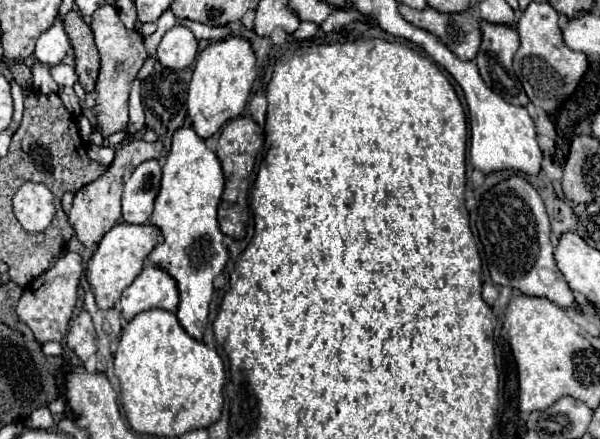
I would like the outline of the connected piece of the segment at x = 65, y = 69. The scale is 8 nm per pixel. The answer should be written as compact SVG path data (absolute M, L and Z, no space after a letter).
M58 64L58 66L52 66L50 72L52 72L54 80L56 80L60 86L64 86L64 84L66 84L66 86L72 86L72 84L76 82L76 72L74 72L74 68L70 68L70 66Z

